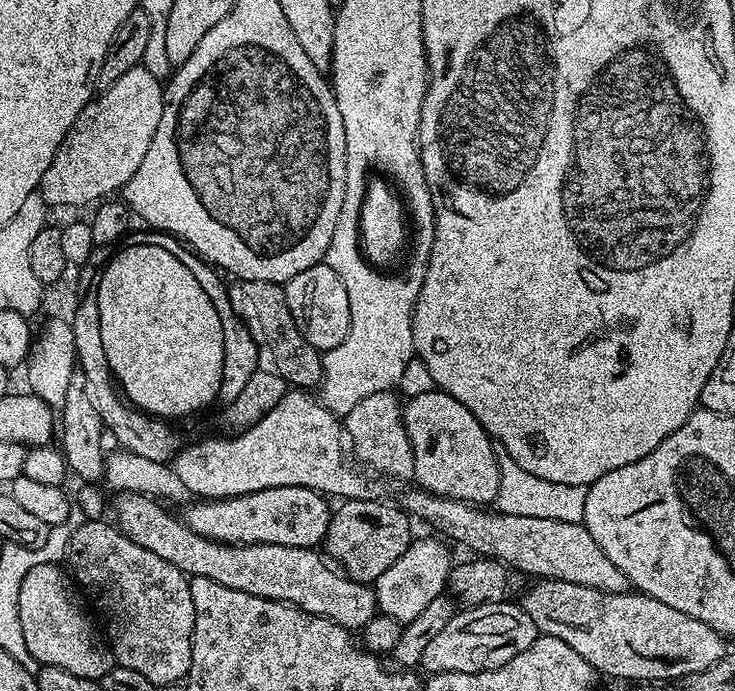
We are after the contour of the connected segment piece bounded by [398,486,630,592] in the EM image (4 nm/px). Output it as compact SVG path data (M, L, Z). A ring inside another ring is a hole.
M419 486L408 487L412 488L405 490L404 497L399 497L400 507L419 523L421 520L422 523L429 524L436 531L433 533L449 541L461 540L472 551L469 553L477 557L501 560L525 577L532 576L528 578L574 582L574 586L586 586L603 592L629 591L626 574L622 574L622 570L618 570L618 566L614 566L614 562L602 554L602 546L594 542L590 530L583 523L502 514L454 498L435 496L433 492Z

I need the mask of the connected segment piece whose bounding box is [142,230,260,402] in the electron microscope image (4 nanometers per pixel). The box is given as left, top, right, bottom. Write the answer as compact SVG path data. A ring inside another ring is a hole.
M148 230L148 233L142 236L142 242L152 248L170 250L170 254L177 256L182 262L182 266L186 266L186 270L190 270L190 274L194 274L194 278L198 278L202 290L206 290L206 298L210 298L214 310L218 310L218 322L222 322L224 365L222 366L219 399L229 402L238 398L238 394L245 389L246 382L249 381L250 376L259 369L260 363L258 362L258 346L254 342L250 330L245 326L243 318L232 308L233 293L230 291L230 288L224 285L225 277L213 265L197 256L191 248L185 246L175 236L170 236L166 232Z

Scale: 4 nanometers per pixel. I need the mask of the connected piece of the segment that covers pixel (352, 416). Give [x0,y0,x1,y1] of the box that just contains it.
[342,392,414,481]

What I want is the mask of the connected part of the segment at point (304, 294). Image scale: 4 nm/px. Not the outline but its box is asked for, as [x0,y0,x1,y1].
[282,262,350,354]

